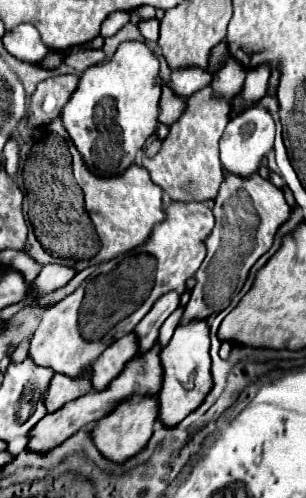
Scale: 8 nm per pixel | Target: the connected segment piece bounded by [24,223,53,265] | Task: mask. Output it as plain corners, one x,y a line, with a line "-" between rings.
28,223
28,230
27,242
24,251
39,264
45,265
53,263
53,257
42,248
33,233
33,228
30,223

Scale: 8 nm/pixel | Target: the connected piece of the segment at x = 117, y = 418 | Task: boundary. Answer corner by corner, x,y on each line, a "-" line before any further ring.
132,394
132,398
120,400
120,404
116,404
104,418
98,420
98,424
90,430
90,438
106,460
110,460
114,464
124,464
126,460
134,458
136,454
140,454
146,448
148,440
152,438
154,422
158,416
156,398
158,398
158,394
152,394
152,396
140,396
140,394
134,396

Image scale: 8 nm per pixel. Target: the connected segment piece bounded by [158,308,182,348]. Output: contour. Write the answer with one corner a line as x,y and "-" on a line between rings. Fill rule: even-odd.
178,308
176,312
172,312
170,318
162,324
162,328
160,328
160,336
158,336
158,344
160,344
160,348
164,348
164,346
170,342
172,334
174,334
178,322
180,322
180,316
182,316
182,308

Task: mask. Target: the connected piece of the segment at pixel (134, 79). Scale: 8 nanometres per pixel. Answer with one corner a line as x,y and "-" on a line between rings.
124,42
108,62
96,64
82,74
60,120
88,170
102,178
118,176
134,164
138,150
158,128
158,100
158,58
142,42

